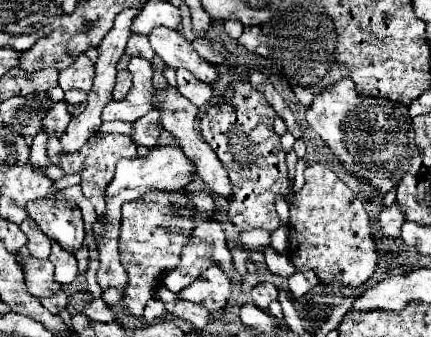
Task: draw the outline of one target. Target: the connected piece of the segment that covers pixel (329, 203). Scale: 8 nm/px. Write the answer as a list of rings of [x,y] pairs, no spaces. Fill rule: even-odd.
[[[315,163],[305,169],[305,185],[301,191],[295,193],[295,199],[289,209],[291,209],[291,223],[289,223],[287,255],[291,257],[297,271],[315,271],[321,283],[347,285],[347,287],[361,287],[375,273],[377,247],[369,215],[363,203],[357,199],[357,195],[327,165]]]

